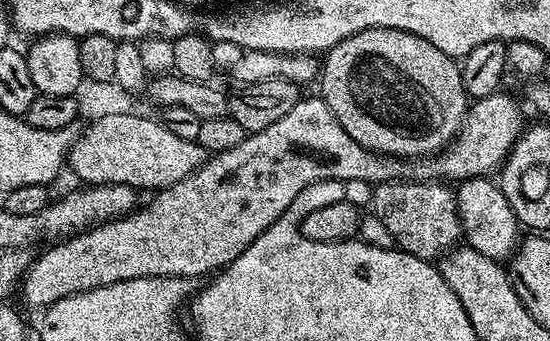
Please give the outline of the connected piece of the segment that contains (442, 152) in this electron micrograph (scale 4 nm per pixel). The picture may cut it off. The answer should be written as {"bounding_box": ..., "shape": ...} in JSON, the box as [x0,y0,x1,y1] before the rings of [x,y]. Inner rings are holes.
{"bounding_box":[22,94,525,310],"shape":[[[505,94],[487,96],[481,100],[472,100],[464,120],[457,129],[456,135],[448,141],[438,152],[423,158],[401,158],[398,156],[383,156],[381,152],[366,150],[366,146],[358,146],[346,130],[334,118],[334,114],[326,106],[322,98],[308,100],[302,98],[285,114],[278,118],[278,122],[270,122],[266,130],[258,130],[245,135],[238,146],[231,150],[209,155],[200,168],[191,176],[182,178],[169,188],[159,189],[156,196],[148,205],[137,207],[126,216],[119,216],[117,220],[108,220],[104,224],[86,232],[77,232],[65,239],[56,242],[53,248],[33,259],[22,281],[22,293],[37,310],[43,310],[49,304],[58,302],[67,296],[82,294],[86,290],[94,290],[102,286],[110,286],[114,282],[126,282],[130,278],[143,276],[182,276],[197,278],[207,272],[219,273],[234,262],[249,248],[256,239],[274,222],[280,220],[280,215],[294,202],[294,198],[306,186],[323,180],[338,180],[349,182],[357,180],[360,184],[375,186],[393,182],[459,182],[488,176],[495,173],[508,159],[509,152],[522,135],[525,127],[520,117],[520,108]]]}

